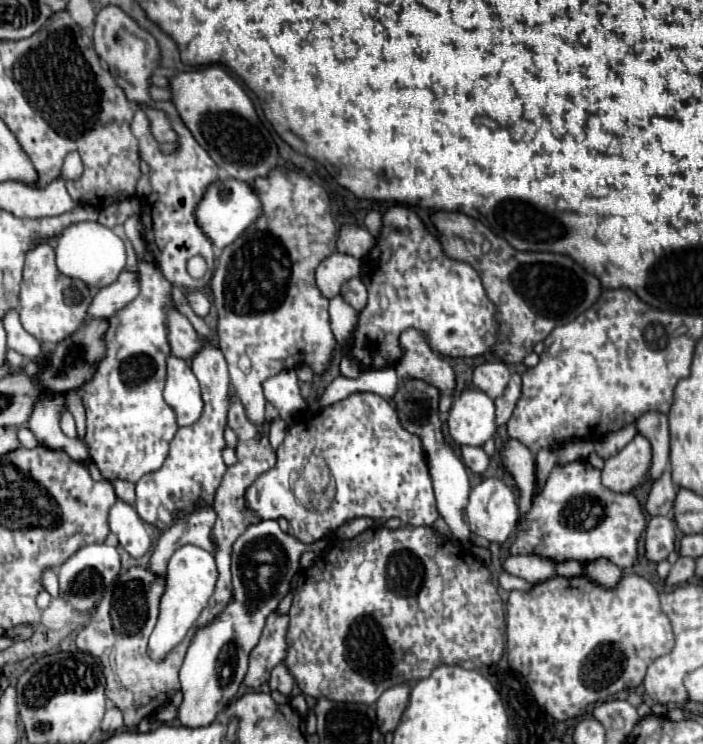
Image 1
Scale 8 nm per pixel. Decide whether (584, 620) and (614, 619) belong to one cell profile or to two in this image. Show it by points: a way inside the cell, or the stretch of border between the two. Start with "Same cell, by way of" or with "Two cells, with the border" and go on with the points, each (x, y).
Same cell, by way of (585, 634)

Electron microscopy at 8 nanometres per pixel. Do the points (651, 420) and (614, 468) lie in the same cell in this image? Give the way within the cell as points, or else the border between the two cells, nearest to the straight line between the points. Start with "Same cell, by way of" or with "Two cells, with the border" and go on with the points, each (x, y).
Two cells, with the border (637, 432), (646, 435), (646, 438), (650, 439), (651, 445), (653, 446), (653, 462), (649, 471), (648, 479)

